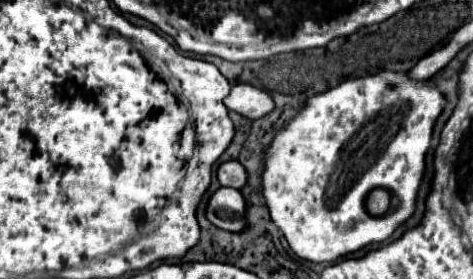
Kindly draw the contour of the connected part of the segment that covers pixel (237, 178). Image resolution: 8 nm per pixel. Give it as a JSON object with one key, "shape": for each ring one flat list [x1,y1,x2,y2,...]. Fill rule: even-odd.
{"shape":[[226,161,216,169,216,177,222,187,242,189,246,183,246,171,238,161]]}

